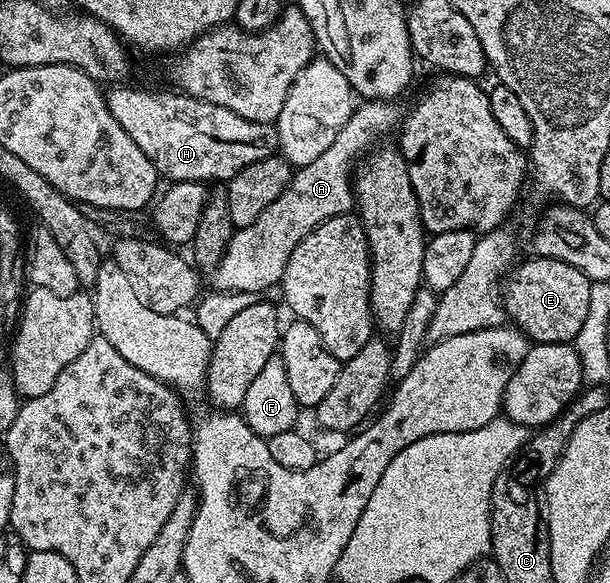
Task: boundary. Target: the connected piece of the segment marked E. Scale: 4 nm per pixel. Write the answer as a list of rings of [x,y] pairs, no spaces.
[[[529,257],[529,261],[521,260],[503,278],[502,304],[507,320],[529,342],[537,345],[572,343],[585,322],[586,311],[589,310],[592,282],[586,275],[582,275],[582,271],[578,271],[578,267],[570,267],[570,263],[549,257]]]

